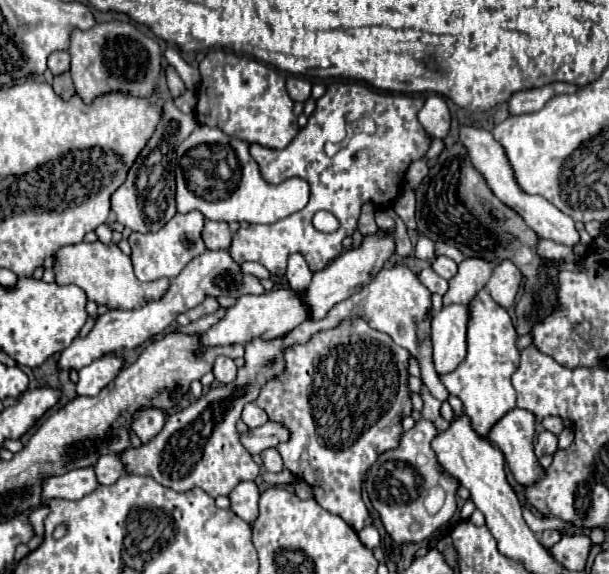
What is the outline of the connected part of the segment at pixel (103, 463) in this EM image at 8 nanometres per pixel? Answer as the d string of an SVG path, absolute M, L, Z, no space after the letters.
M105 454L105 456L97 458L93 470L95 470L95 476L97 476L99 484L113 484L123 474L117 454L111 454L111 456Z

